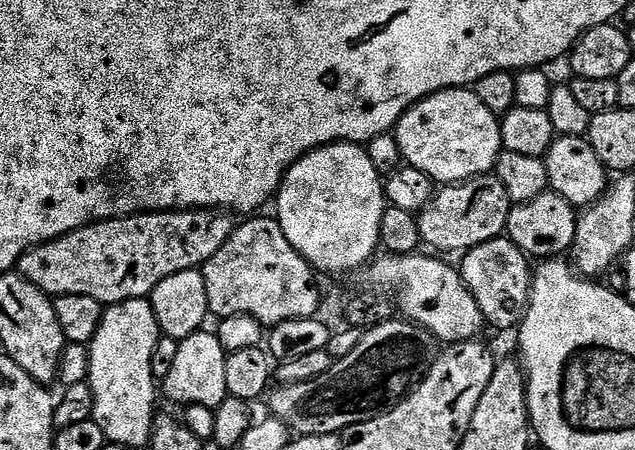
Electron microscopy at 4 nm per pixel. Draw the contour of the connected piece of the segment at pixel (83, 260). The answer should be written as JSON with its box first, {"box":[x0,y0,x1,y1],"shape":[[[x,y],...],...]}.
{"box":[16,209,235,305],"shape":[[[170,209],[168,211],[146,211],[135,215],[123,215],[112,219],[99,219],[96,223],[87,223],[85,226],[75,229],[66,235],[60,235],[57,239],[52,239],[49,243],[39,243],[37,246],[26,251],[20,259],[17,260],[16,270],[20,272],[22,277],[33,282],[35,286],[39,286],[50,297],[59,295],[82,295],[83,297],[95,297],[95,301],[99,301],[102,305],[112,305],[122,303],[128,299],[143,299],[152,296],[155,285],[159,285],[159,281],[163,281],[163,277],[171,277],[171,273],[183,273],[184,271],[192,271],[204,267],[205,262],[212,255],[219,253],[219,249],[231,237],[235,226],[235,219],[229,216],[229,213],[218,213],[213,209]]]}

